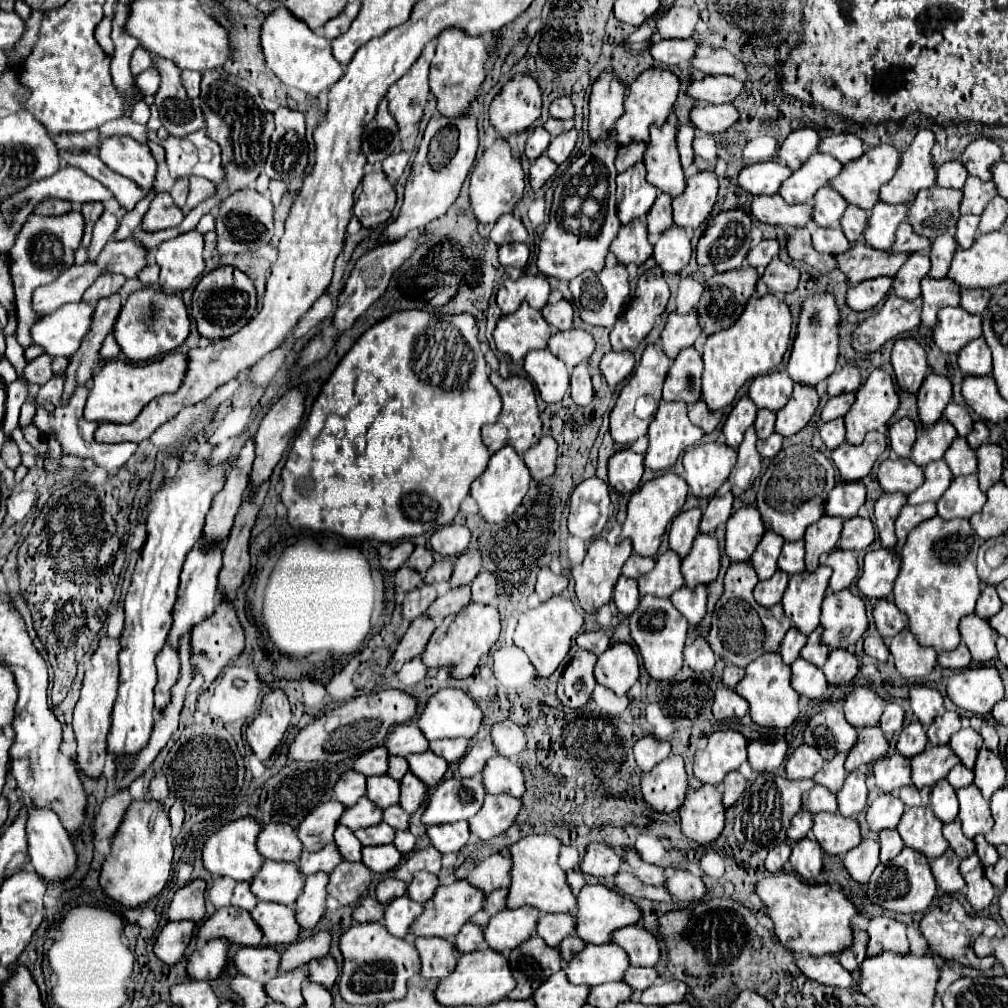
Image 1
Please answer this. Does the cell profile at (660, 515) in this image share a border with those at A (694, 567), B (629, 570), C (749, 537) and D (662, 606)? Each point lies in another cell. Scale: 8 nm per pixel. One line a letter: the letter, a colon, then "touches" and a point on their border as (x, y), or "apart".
A: apart
B: touches (642, 555)
C: apart
D: apart

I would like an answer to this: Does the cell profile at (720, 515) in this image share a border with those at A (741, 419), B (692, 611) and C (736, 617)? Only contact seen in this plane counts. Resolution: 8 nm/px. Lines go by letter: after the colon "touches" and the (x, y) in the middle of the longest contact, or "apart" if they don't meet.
A: apart
B: apart
C: apart

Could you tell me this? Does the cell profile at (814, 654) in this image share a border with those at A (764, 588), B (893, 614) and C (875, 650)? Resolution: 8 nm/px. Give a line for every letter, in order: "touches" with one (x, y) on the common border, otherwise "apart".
A: apart
B: apart
C: apart

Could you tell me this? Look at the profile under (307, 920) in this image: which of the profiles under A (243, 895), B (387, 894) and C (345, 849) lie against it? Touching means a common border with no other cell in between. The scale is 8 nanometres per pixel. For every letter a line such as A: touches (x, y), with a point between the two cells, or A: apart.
A: apart
B: apart
C: apart

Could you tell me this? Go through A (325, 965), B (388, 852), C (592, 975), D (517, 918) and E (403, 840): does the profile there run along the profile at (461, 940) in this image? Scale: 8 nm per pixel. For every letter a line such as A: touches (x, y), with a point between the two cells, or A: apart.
A: apart
B: apart
C: apart
D: touches (483, 937)
E: apart

